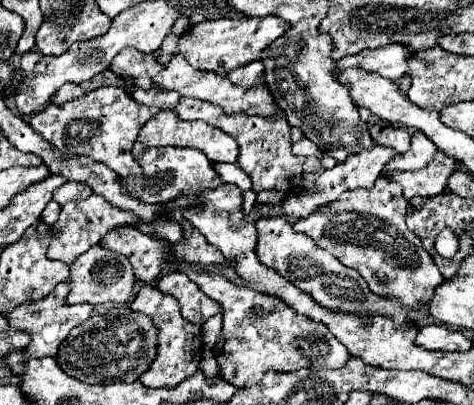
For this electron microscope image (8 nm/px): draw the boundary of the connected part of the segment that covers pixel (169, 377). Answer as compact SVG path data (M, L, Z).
M143 285L135 297L135 301L129 305L133 311L139 311L139 313L145 313L153 319L155 327L159 329L159 353L157 353L157 359L153 361L151 369L145 371L139 381L145 385L145 387L173 387L177 383L181 383L185 377L193 375L195 369L197 369L197 363L201 361L201 327L199 325L193 325L191 321L187 321L185 317L181 317L181 311L179 311L179 305L177 305L177 299L165 295L165 293L159 293L159 289L155 285Z

